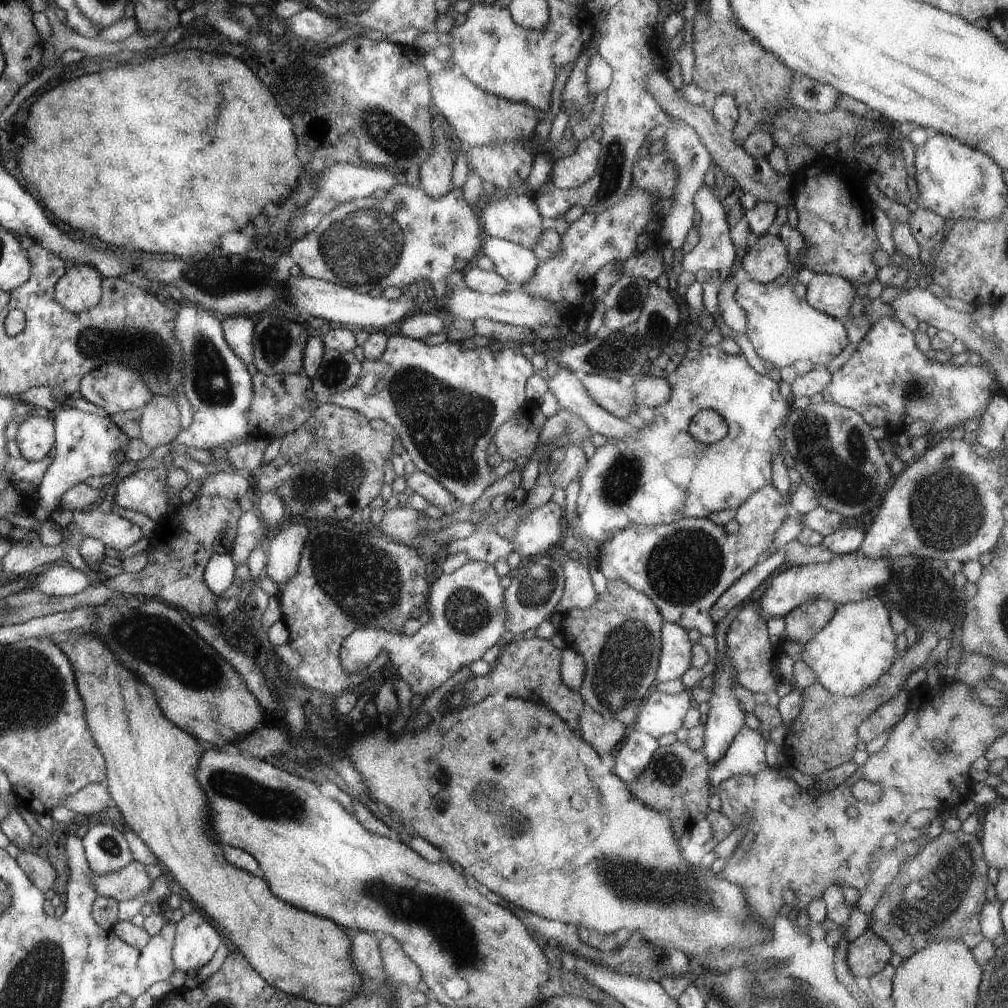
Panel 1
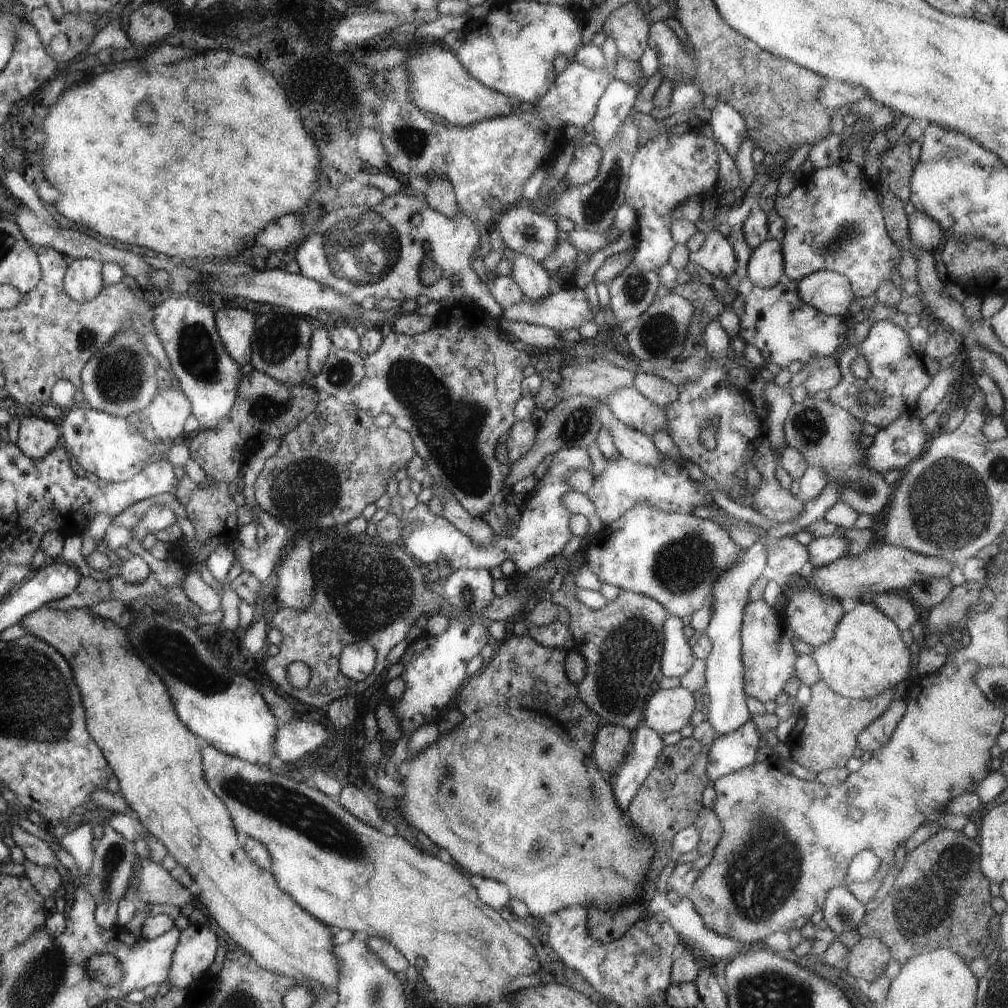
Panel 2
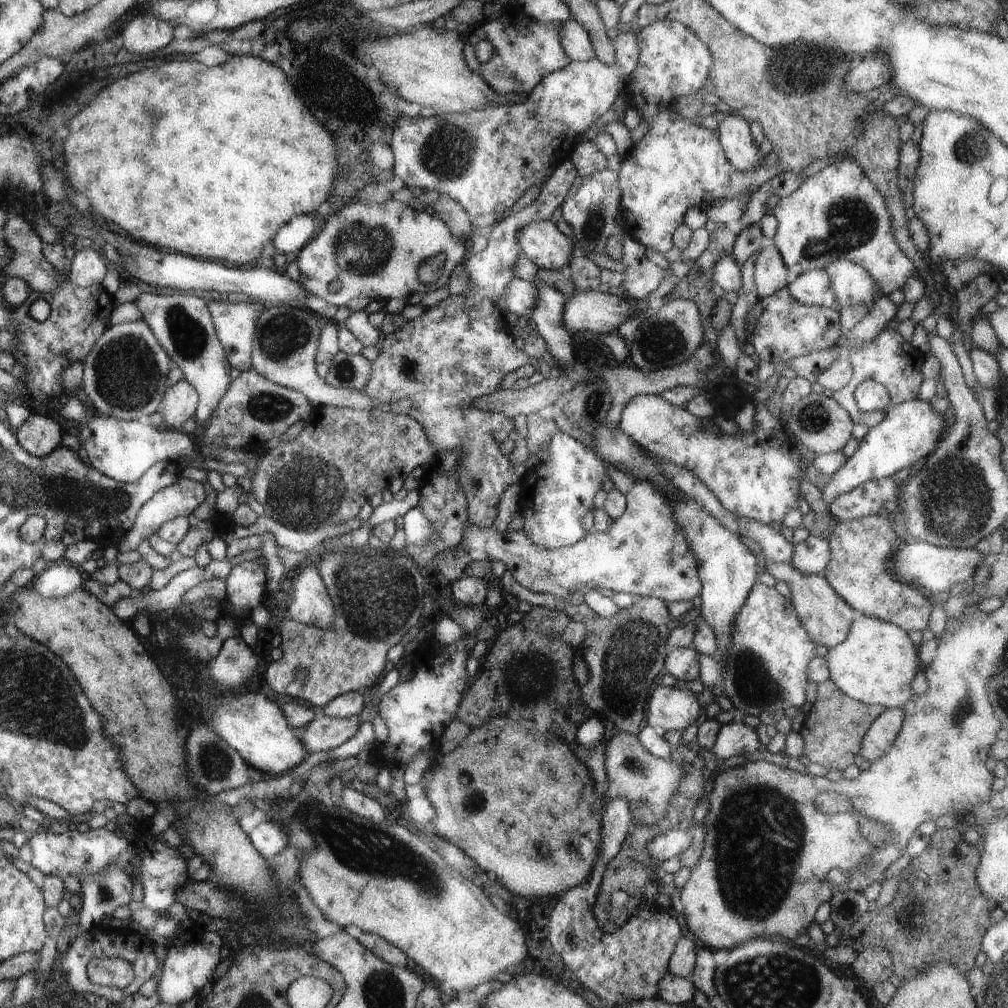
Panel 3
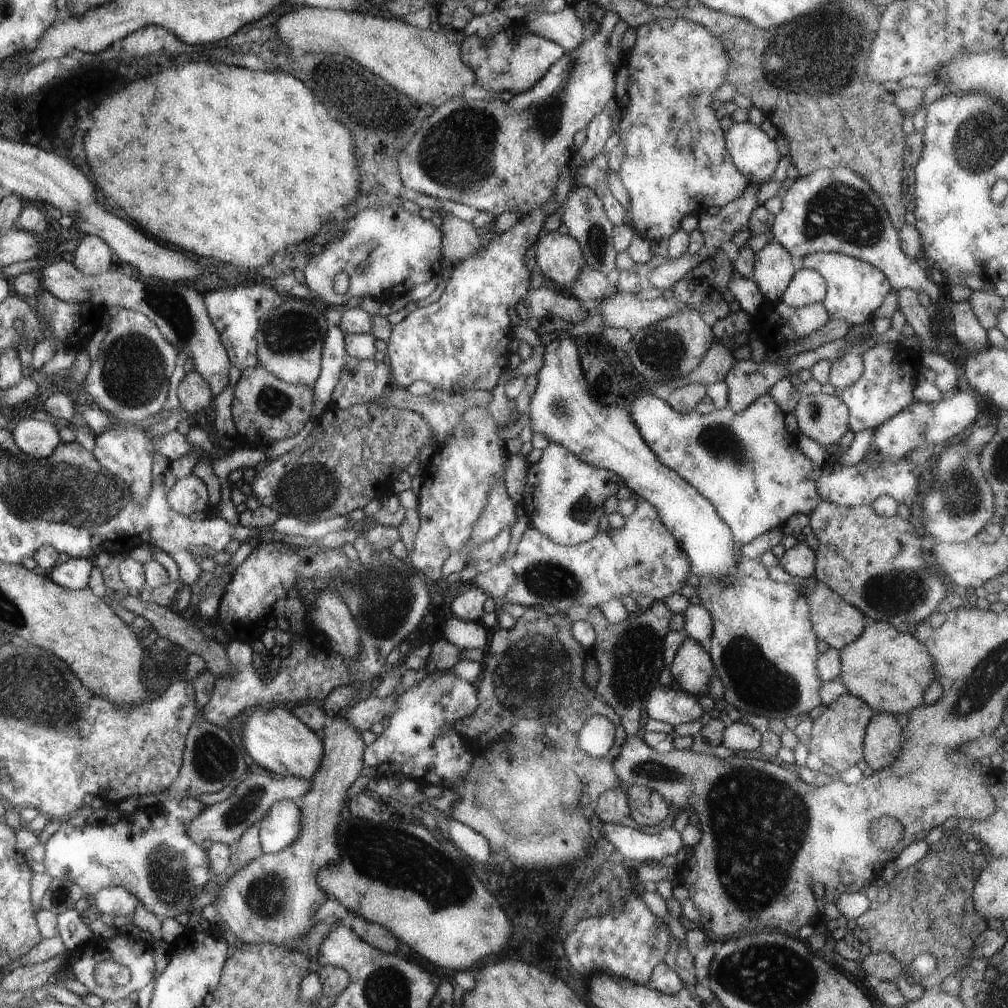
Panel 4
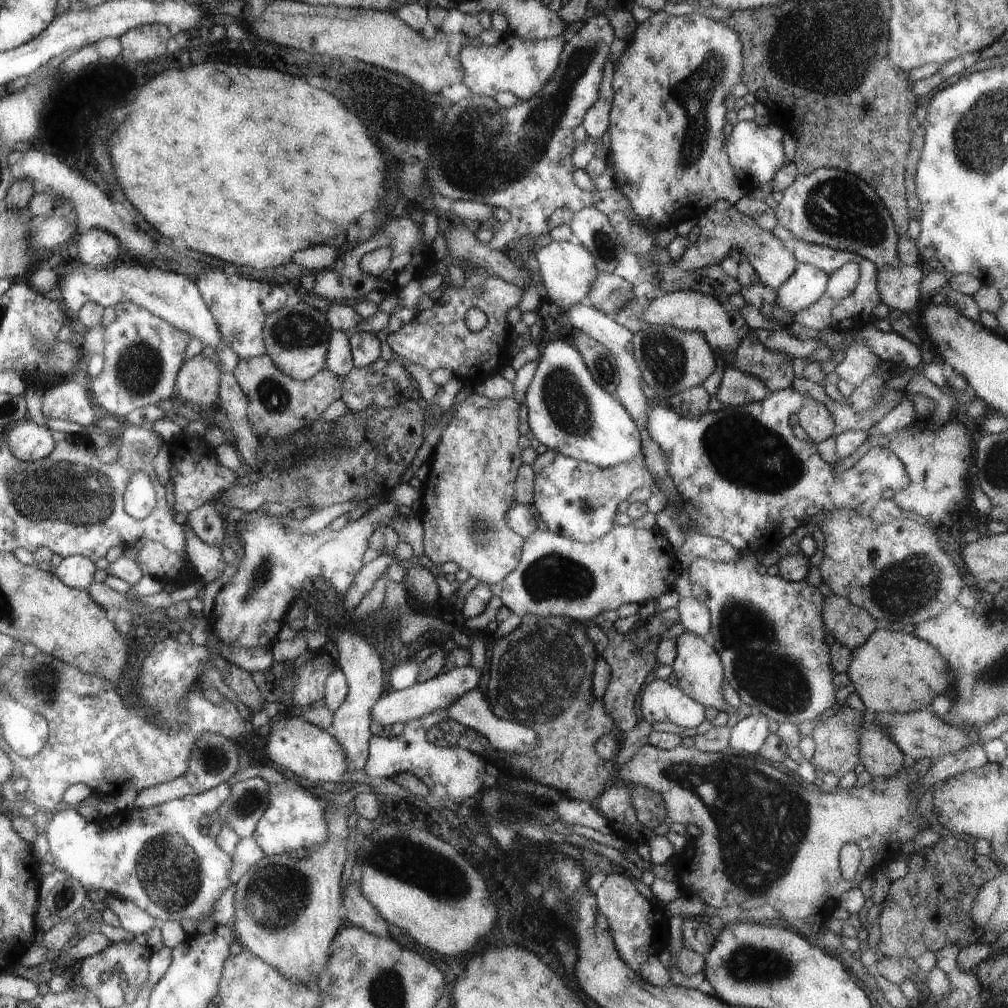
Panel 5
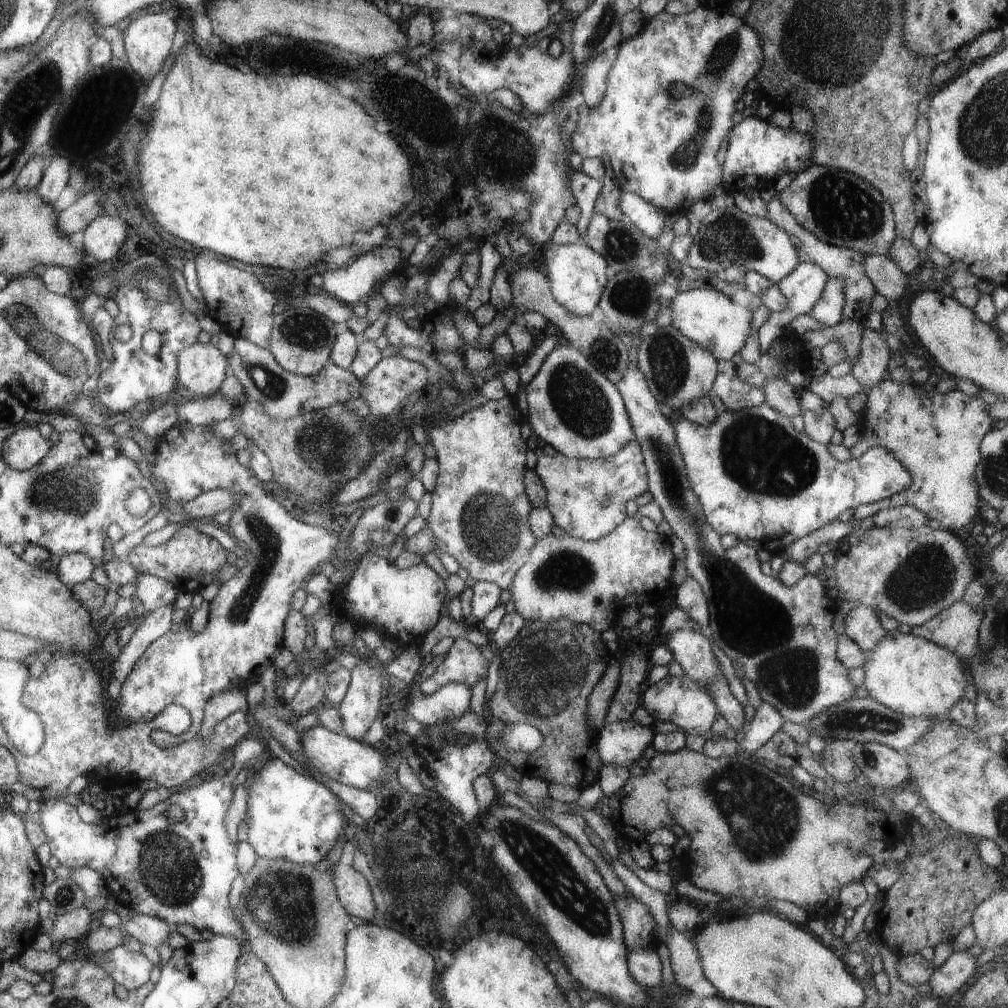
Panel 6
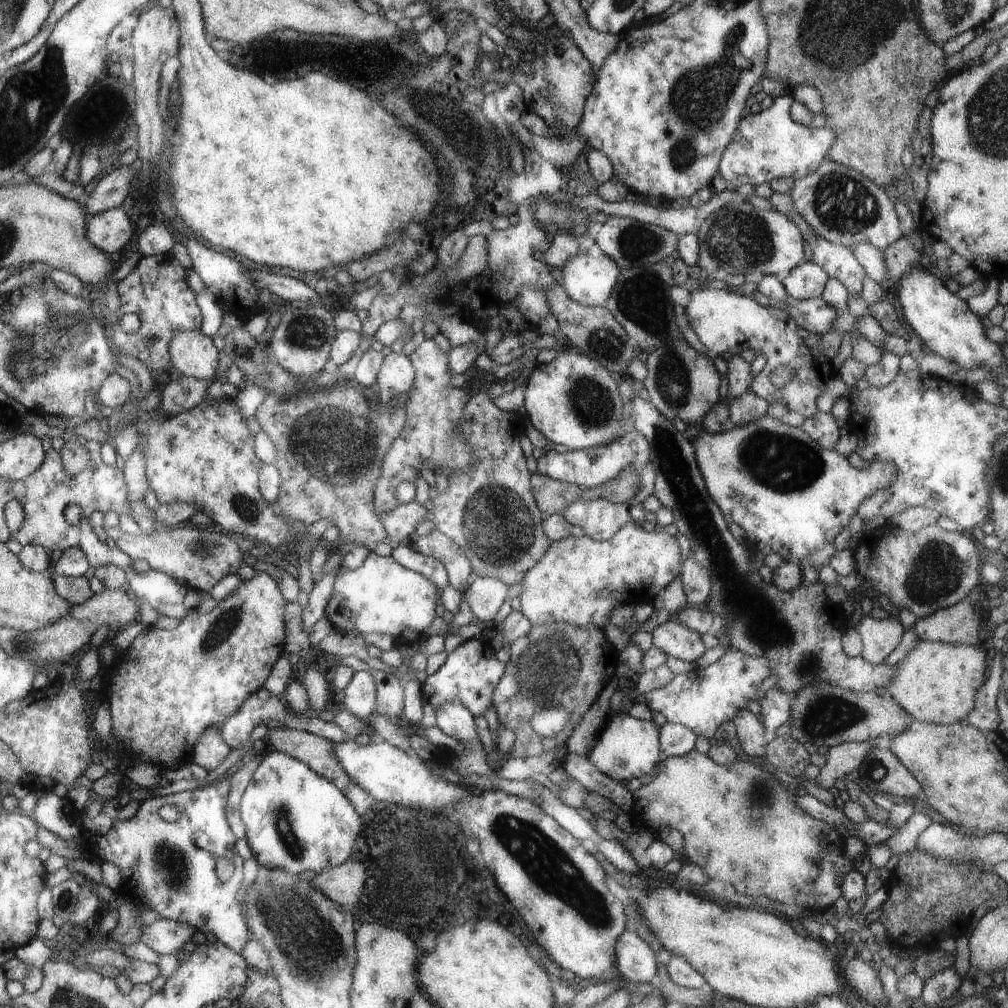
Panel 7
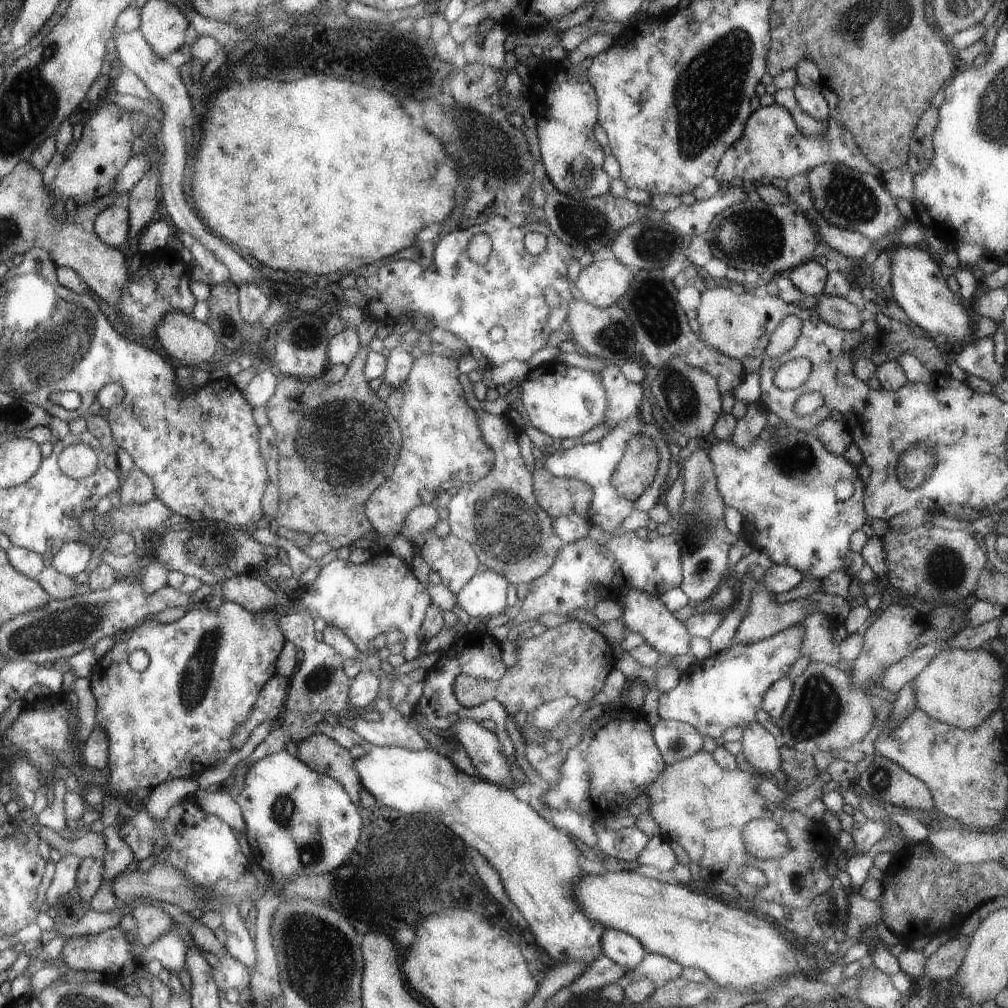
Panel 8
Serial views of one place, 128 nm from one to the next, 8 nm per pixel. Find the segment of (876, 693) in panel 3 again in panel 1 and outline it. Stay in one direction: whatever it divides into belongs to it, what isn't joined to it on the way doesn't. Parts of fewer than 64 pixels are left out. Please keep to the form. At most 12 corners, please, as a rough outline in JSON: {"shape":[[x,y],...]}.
{"shape":[[878,595],[839,605],[793,660],[832,695],[868,689],[895,661]]}

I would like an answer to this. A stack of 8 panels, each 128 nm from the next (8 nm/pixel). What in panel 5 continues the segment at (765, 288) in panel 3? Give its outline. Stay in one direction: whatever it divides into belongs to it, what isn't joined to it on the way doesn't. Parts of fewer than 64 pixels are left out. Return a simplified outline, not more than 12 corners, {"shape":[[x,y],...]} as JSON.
{"shape":[[731,205],[698,216],[697,240],[672,267],[689,272],[739,251],[777,290],[796,261]]}

